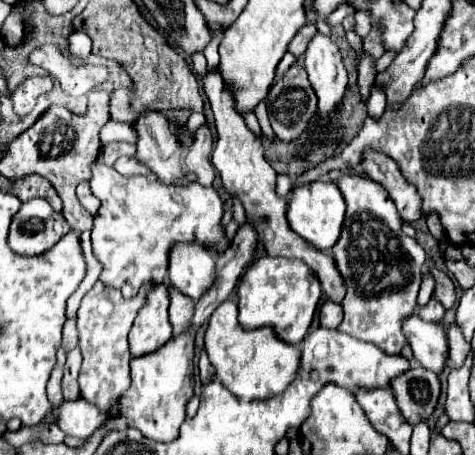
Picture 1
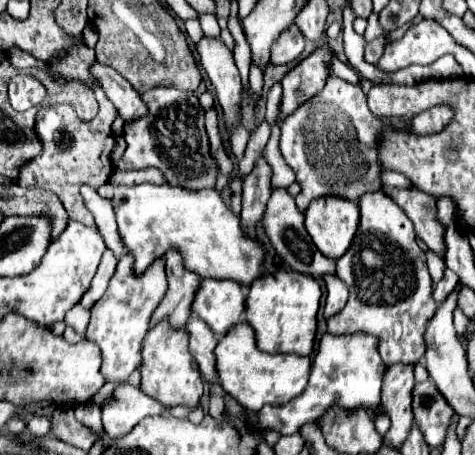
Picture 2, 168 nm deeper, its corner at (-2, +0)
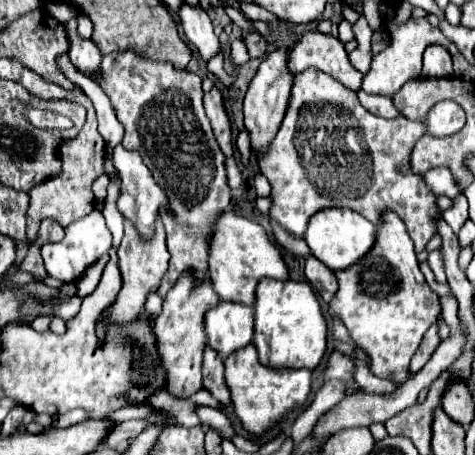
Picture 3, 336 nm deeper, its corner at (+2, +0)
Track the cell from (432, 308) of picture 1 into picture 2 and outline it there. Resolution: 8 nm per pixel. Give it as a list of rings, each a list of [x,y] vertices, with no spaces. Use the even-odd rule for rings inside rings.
[[[446,268],[444,278],[436,284],[436,290],[434,290],[434,300],[436,300],[438,304],[442,304],[442,302],[444,302],[444,298],[448,298],[448,294],[456,288],[456,284],[458,284],[458,276],[456,276],[452,270],[448,270],[448,268]]]

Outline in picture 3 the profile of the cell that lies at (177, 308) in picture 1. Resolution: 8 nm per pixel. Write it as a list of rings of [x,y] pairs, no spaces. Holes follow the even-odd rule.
[[[206,348],[204,352],[202,372],[204,372],[204,388],[224,406],[224,410],[230,410],[230,390],[224,380],[224,360],[212,348]]]

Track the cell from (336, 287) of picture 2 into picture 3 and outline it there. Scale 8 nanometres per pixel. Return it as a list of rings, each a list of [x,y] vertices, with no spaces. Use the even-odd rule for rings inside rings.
[[[308,256],[304,274],[306,274],[306,280],[310,282],[310,286],[314,288],[314,292],[318,292],[324,302],[330,302],[334,298],[334,294],[338,290],[338,282],[336,282],[334,272],[328,270],[328,266],[320,266],[320,262],[316,262],[316,258]]]

